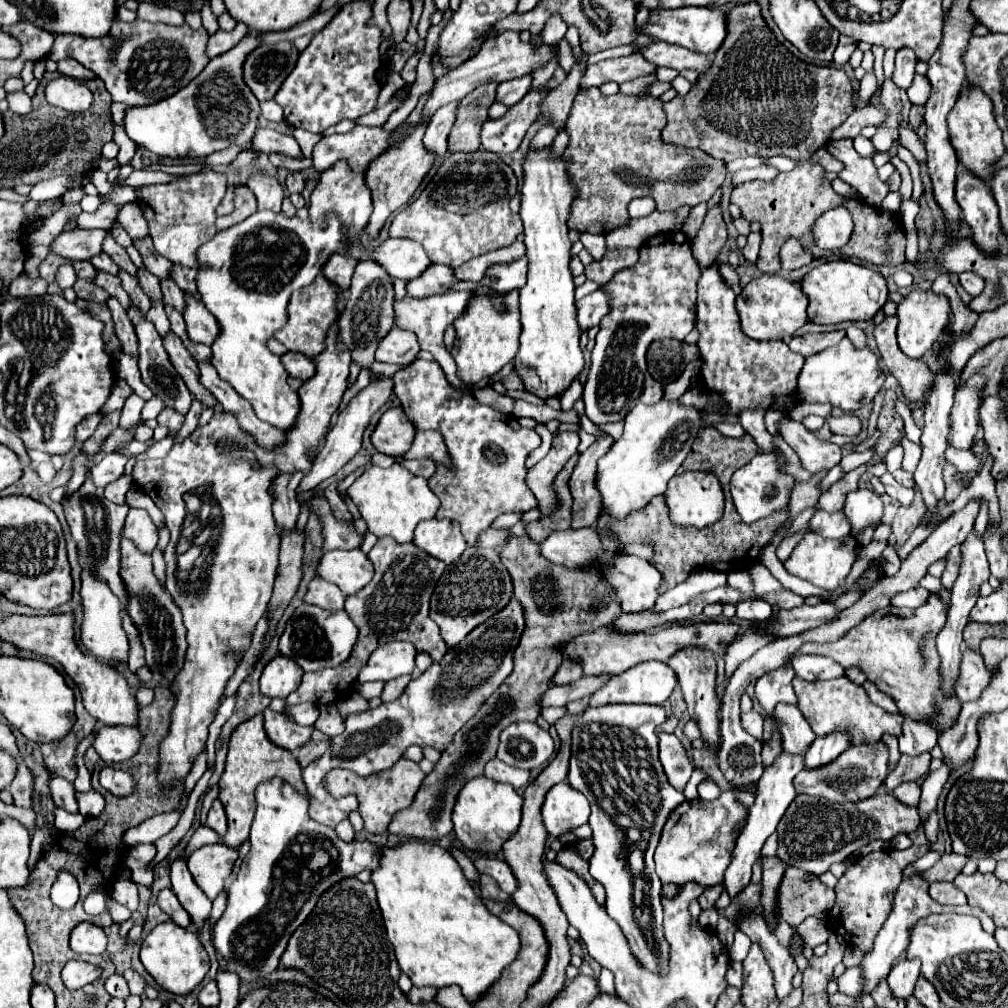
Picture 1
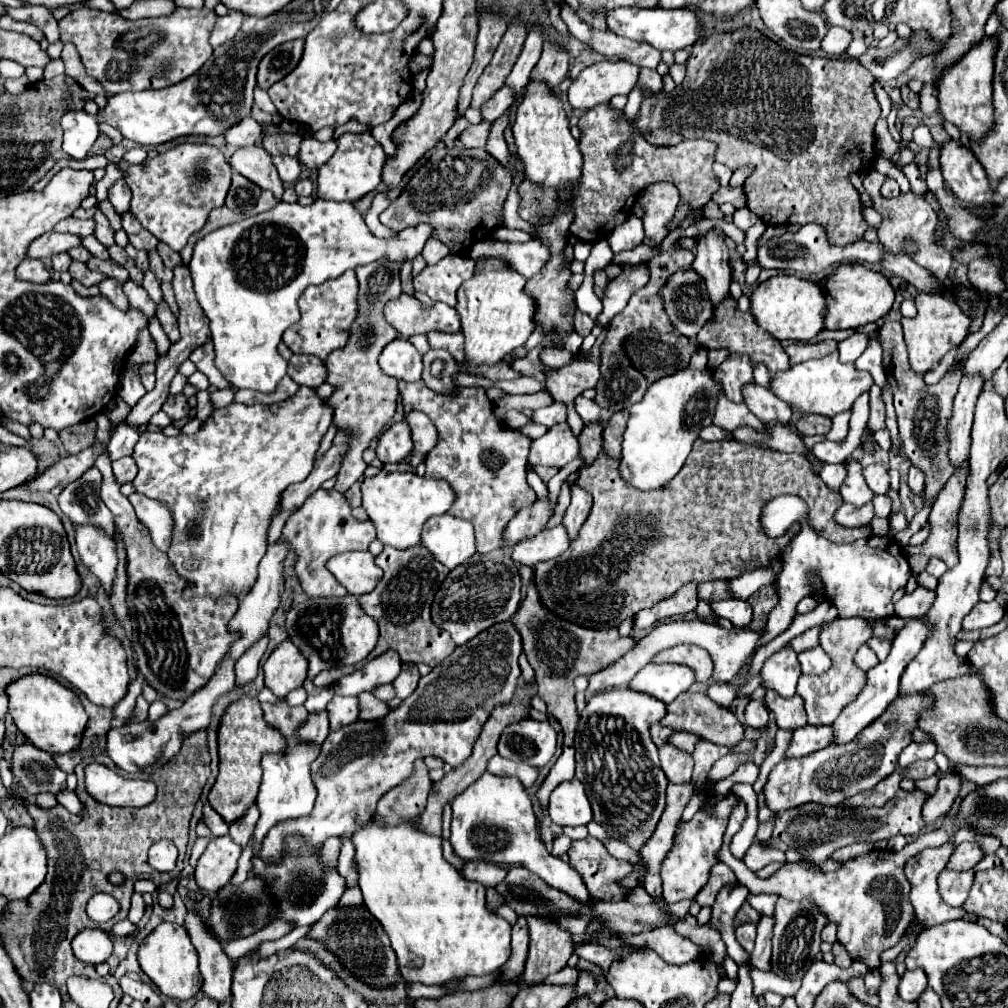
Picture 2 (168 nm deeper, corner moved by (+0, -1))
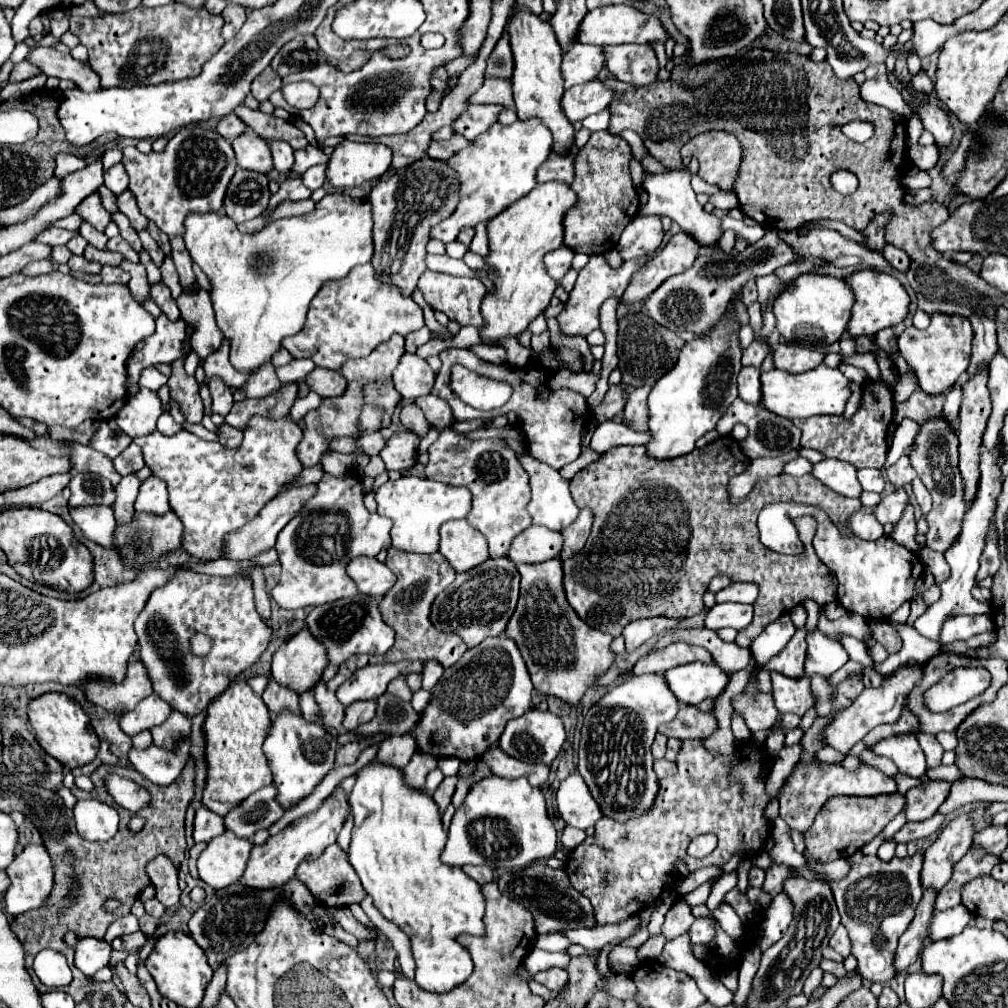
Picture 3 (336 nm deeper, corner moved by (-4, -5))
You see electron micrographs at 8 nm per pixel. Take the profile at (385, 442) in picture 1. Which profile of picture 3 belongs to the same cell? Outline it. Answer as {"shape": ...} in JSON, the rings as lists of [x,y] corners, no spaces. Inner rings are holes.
{"shape":[[[404,430],[396,432],[380,452],[380,458],[386,464],[386,470],[404,470],[416,462],[416,448],[420,444],[420,438],[416,434]]]}

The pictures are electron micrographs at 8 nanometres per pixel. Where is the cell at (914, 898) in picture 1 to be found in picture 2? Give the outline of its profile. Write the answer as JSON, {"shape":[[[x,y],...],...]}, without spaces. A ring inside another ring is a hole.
{"shape":[[[946,842],[944,846],[940,848],[928,848],[928,850],[922,850],[920,854],[916,854],[914,858],[908,860],[906,864],[906,876],[912,884],[912,892],[910,892],[910,902],[914,906],[914,920],[922,922],[924,926],[934,926],[934,924],[942,924],[942,922],[948,922],[948,920],[956,920],[956,918],[964,918],[964,920],[976,920],[974,914],[968,914],[966,910],[962,908],[952,908],[948,906],[942,898],[940,898],[940,892],[938,892],[938,874],[946,868],[950,856],[954,852],[954,844],[952,842]]]}

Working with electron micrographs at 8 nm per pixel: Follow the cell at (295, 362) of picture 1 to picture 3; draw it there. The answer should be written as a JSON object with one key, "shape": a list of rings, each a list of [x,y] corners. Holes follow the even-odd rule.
{"shape":[[[316,366],[304,380],[308,384],[310,390],[314,390],[318,396],[322,398],[334,398],[334,396],[340,396],[344,392],[344,376],[334,372],[334,370],[328,370],[328,368],[322,368],[322,366]]]}

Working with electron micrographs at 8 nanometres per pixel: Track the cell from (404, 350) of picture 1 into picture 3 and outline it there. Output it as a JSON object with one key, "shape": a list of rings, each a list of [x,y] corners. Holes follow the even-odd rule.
{"shape":[[[404,354],[392,374],[394,388],[402,394],[402,398],[418,398],[424,394],[430,394],[434,372],[428,366],[428,362],[416,354]]]}

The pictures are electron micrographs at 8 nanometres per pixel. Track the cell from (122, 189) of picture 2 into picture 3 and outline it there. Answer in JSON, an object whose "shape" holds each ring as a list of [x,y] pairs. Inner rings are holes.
{"shape":[[[114,164],[110,170],[106,170],[104,172],[104,186],[110,188],[116,196],[126,192],[128,190],[128,174],[126,174],[124,166]]]}

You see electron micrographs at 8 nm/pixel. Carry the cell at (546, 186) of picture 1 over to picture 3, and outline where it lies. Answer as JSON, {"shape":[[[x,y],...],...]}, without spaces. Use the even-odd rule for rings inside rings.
{"shape":[[[516,10],[510,22],[510,44],[514,52],[514,76],[512,76],[512,92],[518,120],[540,118],[540,122],[552,132],[554,144],[552,152],[558,156],[568,156],[570,146],[574,144],[574,128],[570,120],[564,116],[560,106],[560,98],[564,94],[564,80],[560,74],[562,50],[556,44],[554,30],[548,22],[530,14],[528,10]]]}

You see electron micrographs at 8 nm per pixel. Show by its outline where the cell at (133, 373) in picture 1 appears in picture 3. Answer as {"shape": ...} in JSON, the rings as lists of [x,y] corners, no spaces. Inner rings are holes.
{"shape":[[[146,368],[144,374],[142,374],[142,378],[140,378],[140,386],[158,392],[166,384],[166,380],[168,378],[164,374],[160,374],[156,368]]]}

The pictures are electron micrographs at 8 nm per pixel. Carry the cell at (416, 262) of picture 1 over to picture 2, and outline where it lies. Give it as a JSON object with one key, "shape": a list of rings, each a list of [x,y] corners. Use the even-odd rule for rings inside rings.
{"shape":[[[316,198],[310,206],[302,206],[298,202],[282,202],[268,212],[212,230],[194,244],[194,254],[188,268],[194,280],[198,302],[210,320],[218,370],[230,384],[238,388],[252,388],[270,394],[280,378],[286,376],[288,362],[278,354],[278,344],[284,330],[300,320],[298,298],[306,290],[306,286],[324,284],[326,280],[338,278],[350,268],[364,266],[380,258],[388,258],[394,262],[404,262],[406,258],[412,260],[416,254],[422,252],[424,242],[430,236],[432,226],[420,224],[402,230],[392,240],[380,240],[368,230],[364,216],[352,202],[348,204],[322,198]]]}

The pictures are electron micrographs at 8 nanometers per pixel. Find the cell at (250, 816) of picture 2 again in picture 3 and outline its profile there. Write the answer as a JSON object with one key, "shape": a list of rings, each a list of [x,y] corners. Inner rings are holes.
{"shape":[[[272,784],[264,786],[264,790],[254,792],[224,818],[226,828],[234,832],[238,838],[250,840],[258,830],[272,826],[276,822],[276,812],[278,818],[284,814],[280,806],[276,806],[274,796],[276,790],[272,790]]]}

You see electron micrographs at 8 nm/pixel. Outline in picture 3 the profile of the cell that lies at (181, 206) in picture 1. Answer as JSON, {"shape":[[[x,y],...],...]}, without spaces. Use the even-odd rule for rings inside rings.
{"shape":[[[202,124],[178,130],[160,154],[140,154],[134,146],[124,148],[122,164],[130,176],[130,192],[140,212],[168,236],[184,236],[184,220],[188,214],[218,214],[224,208],[228,182],[236,170],[230,142]]]}

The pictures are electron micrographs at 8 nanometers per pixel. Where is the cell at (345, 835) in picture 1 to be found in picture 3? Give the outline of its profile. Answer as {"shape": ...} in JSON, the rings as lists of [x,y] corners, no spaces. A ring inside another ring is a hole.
{"shape":[[[292,878],[288,884],[274,888],[274,890],[256,890],[256,888],[248,888],[240,882],[236,882],[228,888],[216,890],[212,894],[212,898],[206,900],[188,922],[190,934],[196,940],[196,944],[206,952],[210,966],[216,968],[228,956],[234,956],[236,952],[248,948],[250,942],[262,932],[262,928],[272,912],[272,906],[278,900],[288,900],[290,906],[304,916],[308,916],[318,906],[318,900],[314,898],[314,894],[298,878]]]}

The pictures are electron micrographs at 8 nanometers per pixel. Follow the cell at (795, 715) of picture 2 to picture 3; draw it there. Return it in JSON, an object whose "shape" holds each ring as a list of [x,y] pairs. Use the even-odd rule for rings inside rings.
{"shape":[[[772,672],[772,688],[774,688],[772,696],[780,714],[792,712],[792,714],[804,716],[804,712],[814,706],[808,676],[800,680],[792,680],[792,678],[784,678],[782,674]]]}

